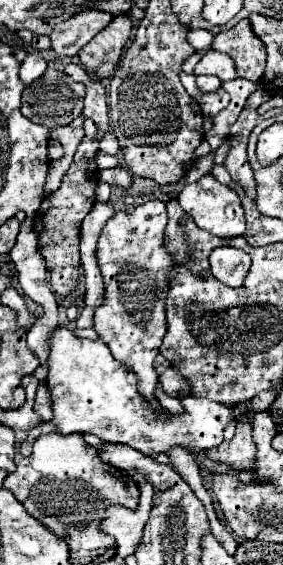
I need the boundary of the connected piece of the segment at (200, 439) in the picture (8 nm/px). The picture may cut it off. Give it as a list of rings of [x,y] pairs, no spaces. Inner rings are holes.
[[[56,327],[48,339],[48,377],[46,385],[52,399],[54,417],[36,425],[20,447],[22,455],[32,453],[34,441],[42,433],[58,431],[62,435],[94,433],[108,443],[126,443],[144,455],[166,453],[172,445],[198,449],[212,449],[224,441],[224,427],[234,421],[232,407],[216,401],[182,397],[184,413],[164,417],[154,411],[136,389],[136,377],[130,369],[116,361],[104,341],[80,339],[68,327]]]

